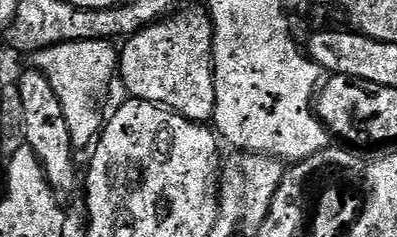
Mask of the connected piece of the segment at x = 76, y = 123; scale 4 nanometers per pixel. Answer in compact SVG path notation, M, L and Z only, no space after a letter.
M108 40L64 42L33 53L32 64L52 82L52 88L60 98L60 106L64 106L64 118L68 118L68 130L75 149L89 149L104 127L104 115L98 109L98 103L109 90L110 83L113 80L115 83L120 68L119 49Z

